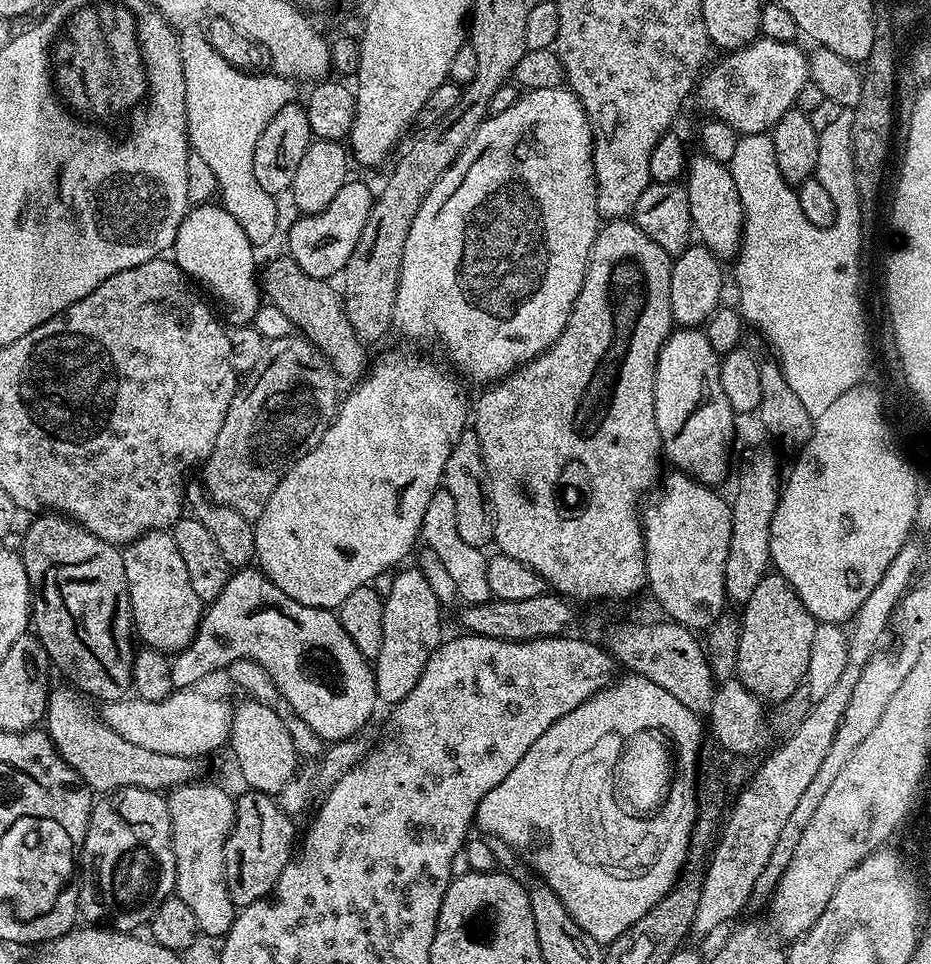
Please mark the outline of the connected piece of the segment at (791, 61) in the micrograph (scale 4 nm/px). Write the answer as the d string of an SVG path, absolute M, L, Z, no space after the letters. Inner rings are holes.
M757 38L744 48L729 51L712 69L701 75L698 81L698 93L700 92L700 104L715 119L726 122L735 130L745 136L767 133L776 125L778 118L786 114L794 107L798 98L798 90L802 90L804 84L809 83L808 57L805 49L799 48L799 43L778 42Z

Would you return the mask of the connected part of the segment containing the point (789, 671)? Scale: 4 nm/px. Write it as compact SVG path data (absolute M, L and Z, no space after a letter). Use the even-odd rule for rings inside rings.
M779 574L763 576L754 589L754 594L742 605L740 616L740 641L738 642L738 662L735 679L741 680L761 701L788 700L798 690L802 678L806 674L806 666L810 666L810 646L814 643L814 630L818 621L806 610L806 606L798 598L796 590Z

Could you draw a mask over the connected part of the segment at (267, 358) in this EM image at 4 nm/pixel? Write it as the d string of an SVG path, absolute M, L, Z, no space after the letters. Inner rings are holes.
M293 334L267 341L266 347L268 349L257 358L252 373L245 380L243 377L237 387L230 402L230 410L226 410L222 430L218 430L218 442L214 442L214 450L202 465L202 484L207 495L217 504L224 504L240 512L243 518L251 522L260 517L262 510L266 510L266 502L270 502L274 486L282 482L292 465L307 452L314 450L314 446L318 446L322 434L326 434L332 425L342 399L336 372L311 340Z

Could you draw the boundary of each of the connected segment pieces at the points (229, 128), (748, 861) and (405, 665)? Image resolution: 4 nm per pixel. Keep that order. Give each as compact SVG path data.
M184 30L179 33L180 57L182 58L182 74L186 78L186 122L188 123L188 143L191 151L210 170L214 170L214 178L218 189L219 203L246 230L246 238L250 238L253 246L268 244L276 232L277 197L271 196L254 178L254 146L258 146L258 138L262 138L262 130L266 130L266 122L282 110L282 106L293 103L297 99L297 85L286 76L267 74L268 76L251 76L248 72L239 72L222 53L200 33L200 30Z
M856 662L846 666L837 685L803 719L797 721L791 729L792 734L765 758L739 794L705 867L702 895L692 922L691 931L694 934L708 934L736 917L742 910L745 911L755 879L769 861L770 853L791 811L798 806L803 791L810 786L811 779L830 750L837 726L850 704L864 669L865 664Z
M411 566L405 572L397 571L390 594L384 597L382 614L382 650L374 661L376 674L376 699L381 705L394 706L410 694L418 684L426 662L442 643L440 636L440 599L430 590L430 582L421 574L419 567Z

